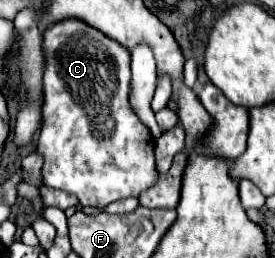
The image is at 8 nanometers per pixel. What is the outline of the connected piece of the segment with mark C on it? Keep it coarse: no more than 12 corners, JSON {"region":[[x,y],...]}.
{"region":[[46,28],[44,184],[84,208],[158,180],[130,52]]}

